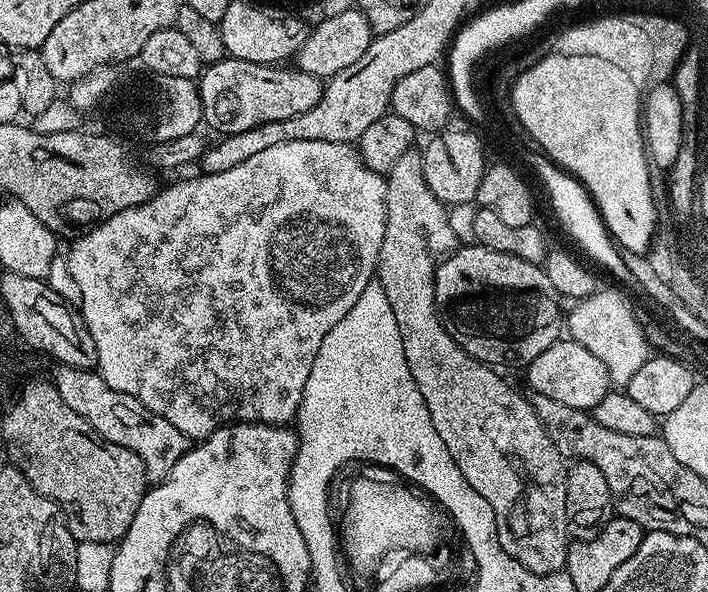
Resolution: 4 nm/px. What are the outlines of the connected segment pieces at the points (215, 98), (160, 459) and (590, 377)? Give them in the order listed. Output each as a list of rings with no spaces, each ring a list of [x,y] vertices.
[[[225,58],[207,65],[198,77],[200,115],[216,134],[229,136],[254,130],[266,122],[282,122],[294,114],[306,114],[322,98],[324,84],[314,74],[301,72],[295,66],[255,64]]]
[[[56,364],[53,369],[50,379],[55,384],[62,402],[66,402],[66,406],[70,406],[74,414],[82,414],[82,418],[86,418],[86,422],[90,422],[90,426],[94,426],[94,430],[102,434],[102,438],[118,446],[126,446],[126,450],[134,450],[134,454],[142,458],[142,466],[149,481],[168,479],[178,458],[188,452],[190,437],[182,434],[178,426],[170,426],[166,418],[150,412],[146,406],[142,406],[142,402],[138,402],[138,398],[106,386],[99,371],[71,368],[65,364]]]
[[[561,338],[552,343],[526,366],[526,372],[531,391],[535,395],[552,398],[563,405],[584,411],[596,408],[612,386],[608,368],[590,350],[571,338]]]

